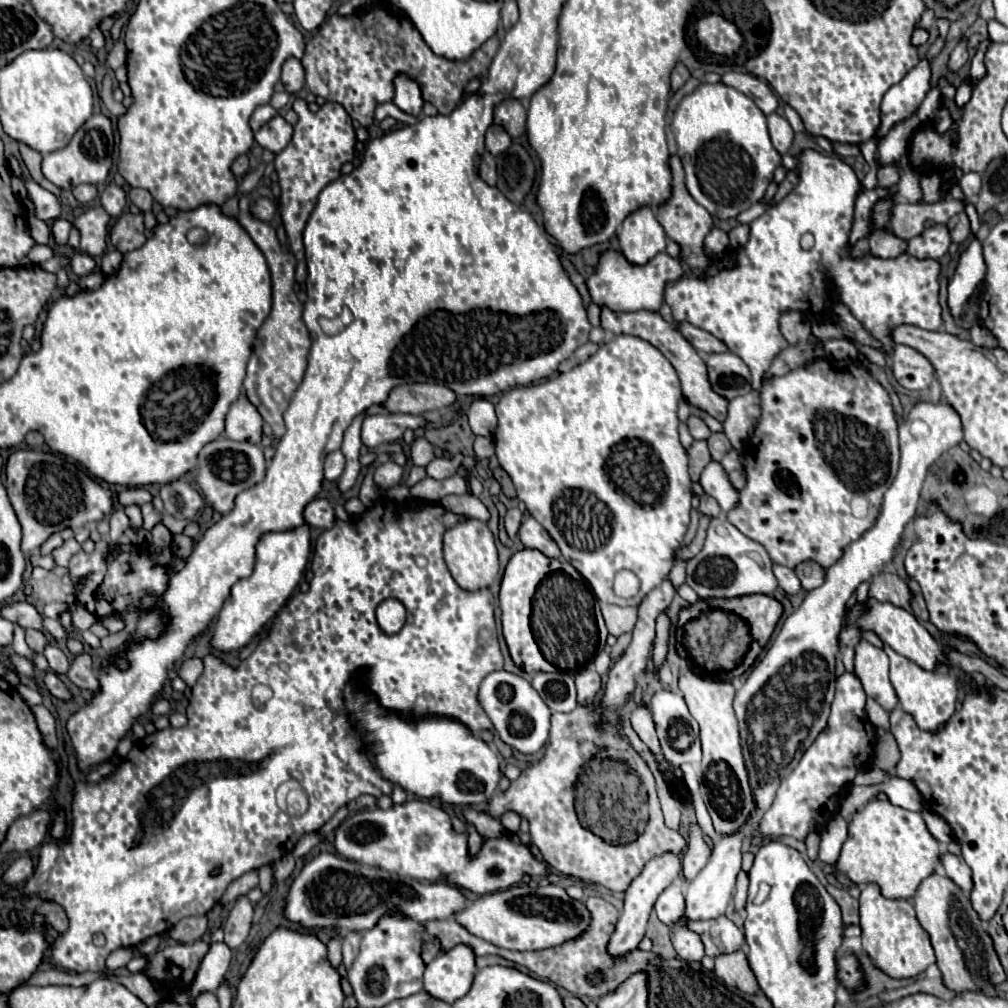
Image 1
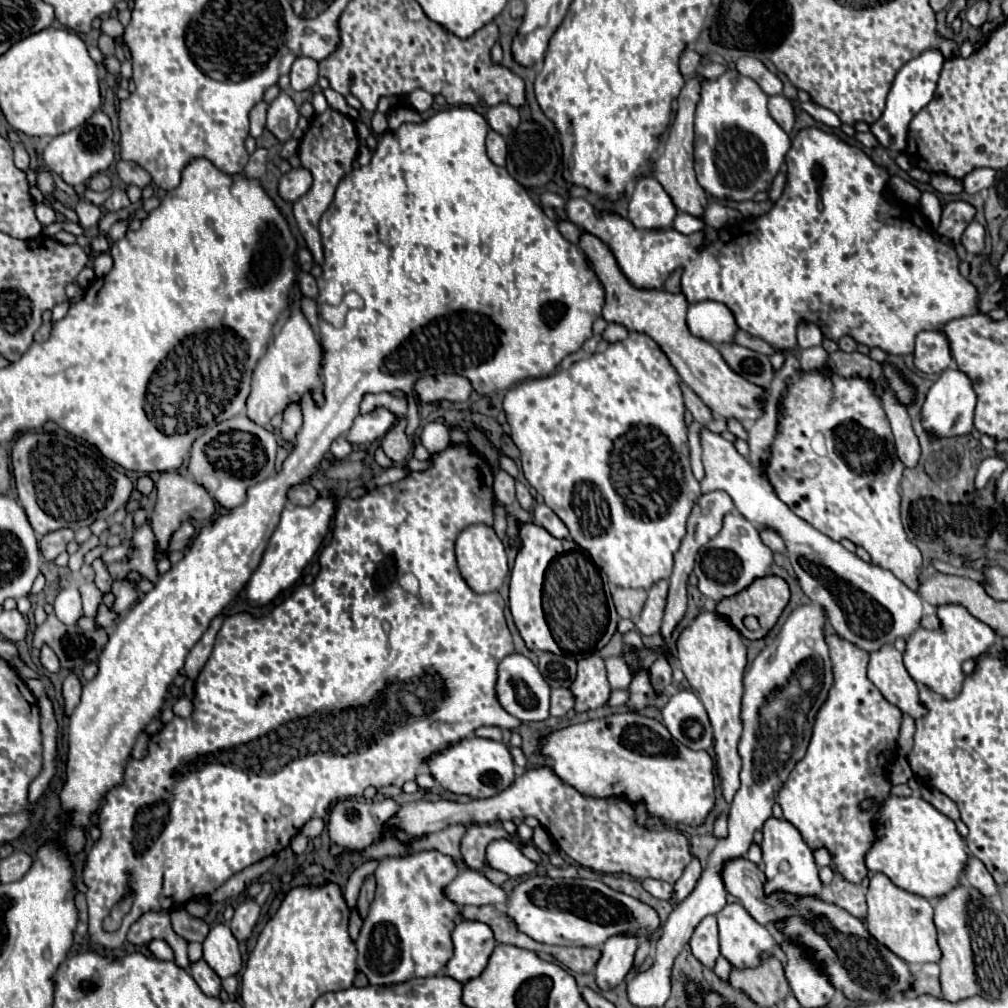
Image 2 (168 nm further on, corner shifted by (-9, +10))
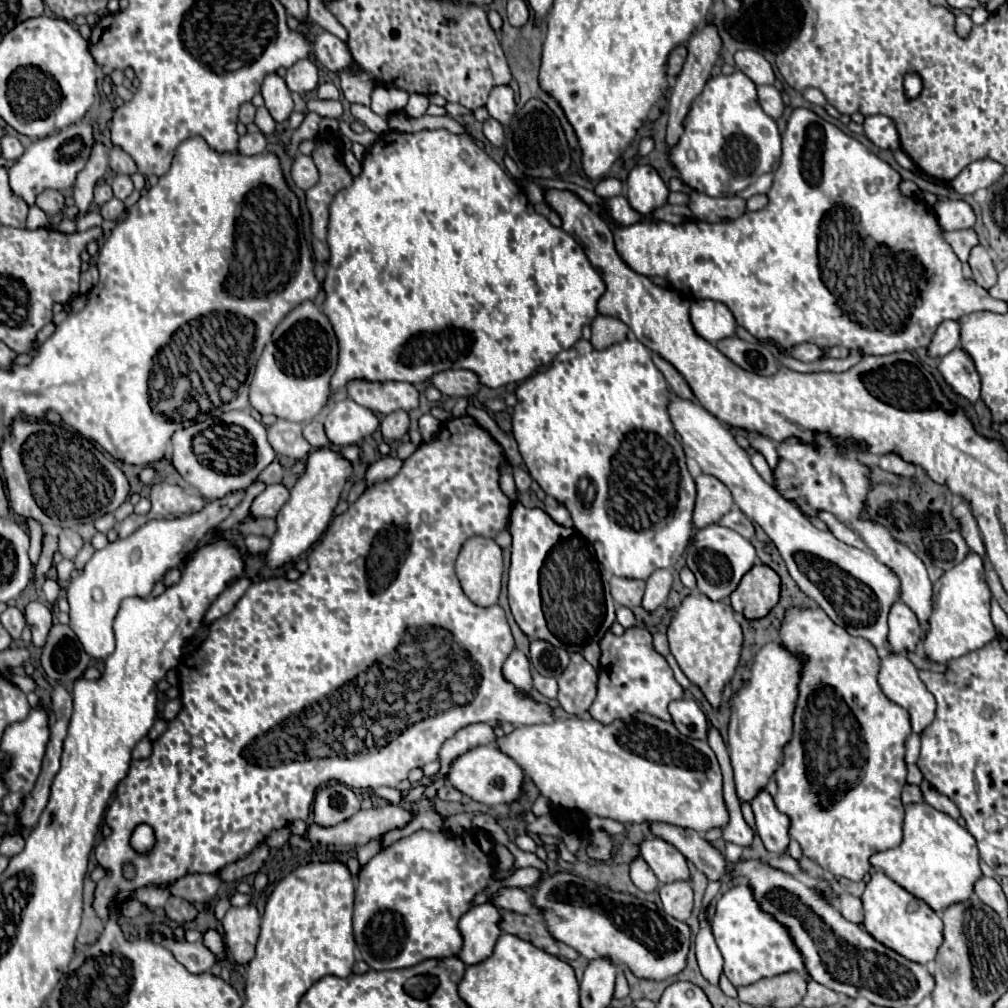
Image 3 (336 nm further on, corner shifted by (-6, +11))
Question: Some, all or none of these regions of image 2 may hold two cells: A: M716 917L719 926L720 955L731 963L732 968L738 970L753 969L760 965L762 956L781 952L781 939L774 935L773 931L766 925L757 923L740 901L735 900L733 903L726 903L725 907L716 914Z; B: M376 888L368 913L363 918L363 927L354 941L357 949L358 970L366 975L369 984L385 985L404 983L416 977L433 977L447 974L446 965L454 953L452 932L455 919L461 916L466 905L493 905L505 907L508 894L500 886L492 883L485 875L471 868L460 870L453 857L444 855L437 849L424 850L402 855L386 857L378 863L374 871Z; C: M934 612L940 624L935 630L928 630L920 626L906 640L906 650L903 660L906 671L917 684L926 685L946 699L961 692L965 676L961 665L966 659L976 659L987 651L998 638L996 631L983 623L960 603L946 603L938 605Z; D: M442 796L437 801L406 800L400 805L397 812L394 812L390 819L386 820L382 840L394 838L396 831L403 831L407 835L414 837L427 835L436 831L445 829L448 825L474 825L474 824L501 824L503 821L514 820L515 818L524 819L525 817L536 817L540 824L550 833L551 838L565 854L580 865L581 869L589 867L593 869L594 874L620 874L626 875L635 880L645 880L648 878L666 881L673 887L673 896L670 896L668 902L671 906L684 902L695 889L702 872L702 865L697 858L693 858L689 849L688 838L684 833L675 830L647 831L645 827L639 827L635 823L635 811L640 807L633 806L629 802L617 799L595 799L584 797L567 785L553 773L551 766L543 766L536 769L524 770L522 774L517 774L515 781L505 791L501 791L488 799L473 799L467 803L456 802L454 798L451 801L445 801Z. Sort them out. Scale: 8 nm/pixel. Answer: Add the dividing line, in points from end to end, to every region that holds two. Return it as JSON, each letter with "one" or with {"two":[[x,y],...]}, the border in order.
{"A":"one","B":{"two":[[460,870],[445,887],[445,893],[451,900],[462,907]]},"C":"one","D":{"two":[[692,857],[682,872],[672,886]]}}

